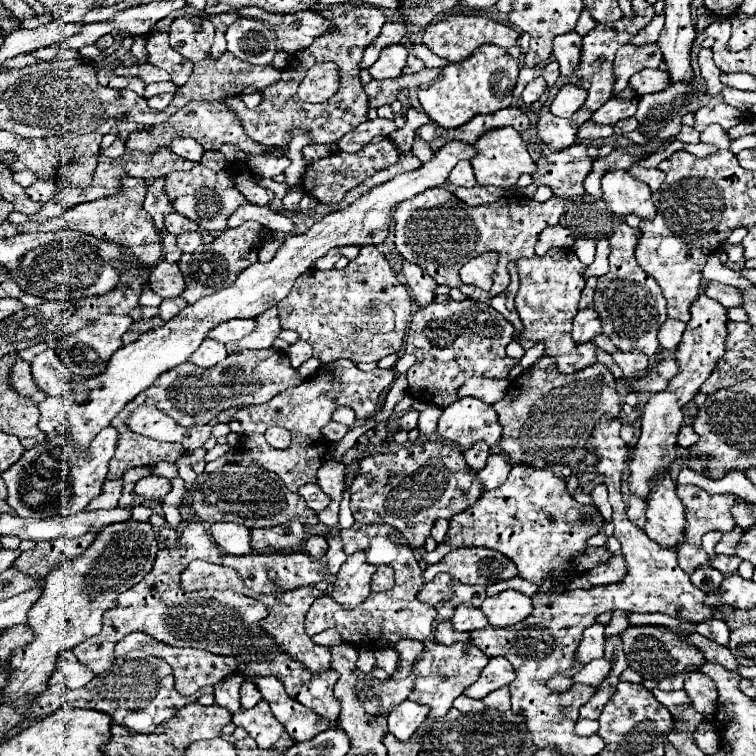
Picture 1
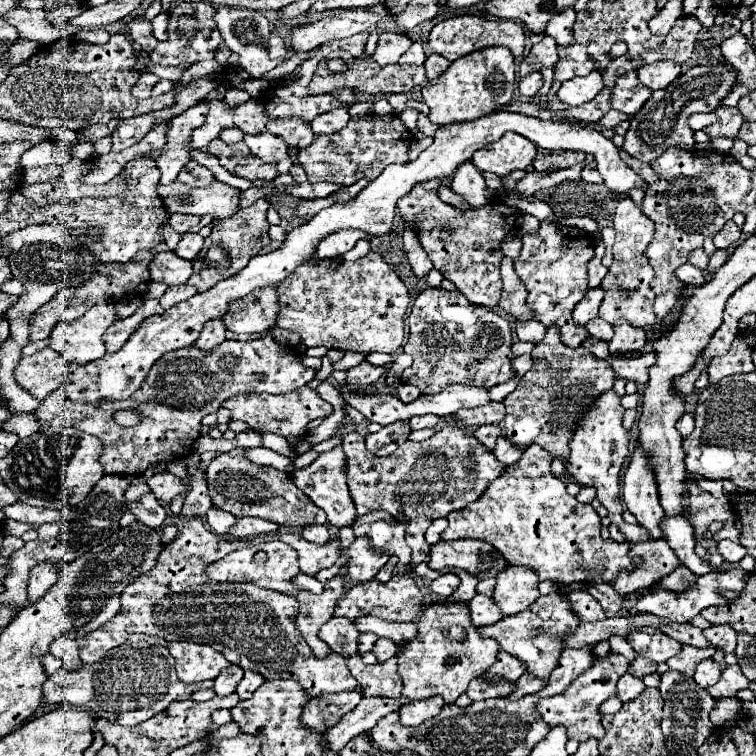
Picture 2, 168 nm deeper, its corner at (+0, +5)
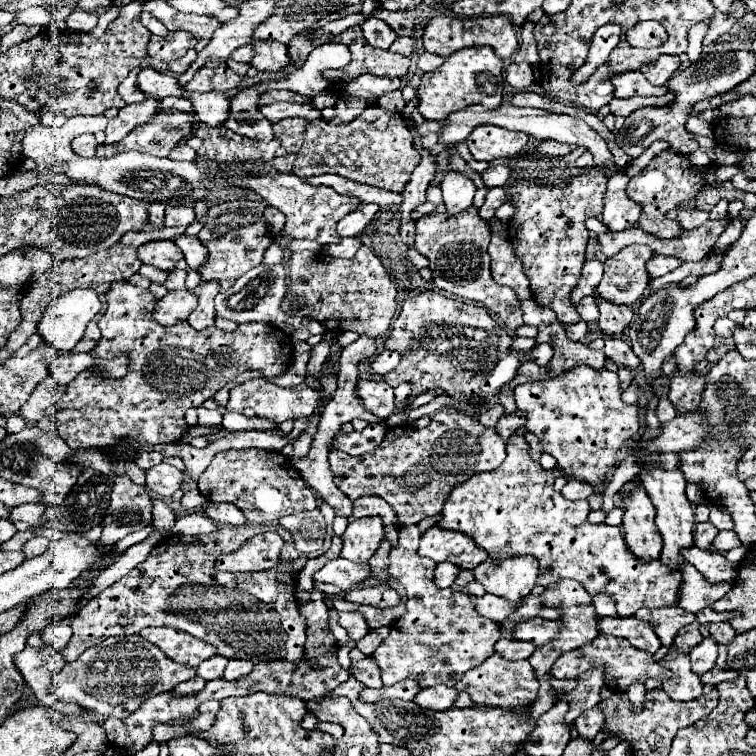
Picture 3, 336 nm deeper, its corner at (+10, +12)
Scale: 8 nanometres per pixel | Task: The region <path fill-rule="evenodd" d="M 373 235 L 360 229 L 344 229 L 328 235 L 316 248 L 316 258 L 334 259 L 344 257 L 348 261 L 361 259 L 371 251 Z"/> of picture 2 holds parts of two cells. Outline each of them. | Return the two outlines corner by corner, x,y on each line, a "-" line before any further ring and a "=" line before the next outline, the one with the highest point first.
344,229
336,231
336,234
328,235
320,241
316,248
316,258
334,259
344,257
360,240
371,241
373,235
365,234
360,229
=
360,240
352,249
346,251
344,256
345,260
348,261
356,261
357,259
361,259
365,257
368,252
371,251
370,242
366,240

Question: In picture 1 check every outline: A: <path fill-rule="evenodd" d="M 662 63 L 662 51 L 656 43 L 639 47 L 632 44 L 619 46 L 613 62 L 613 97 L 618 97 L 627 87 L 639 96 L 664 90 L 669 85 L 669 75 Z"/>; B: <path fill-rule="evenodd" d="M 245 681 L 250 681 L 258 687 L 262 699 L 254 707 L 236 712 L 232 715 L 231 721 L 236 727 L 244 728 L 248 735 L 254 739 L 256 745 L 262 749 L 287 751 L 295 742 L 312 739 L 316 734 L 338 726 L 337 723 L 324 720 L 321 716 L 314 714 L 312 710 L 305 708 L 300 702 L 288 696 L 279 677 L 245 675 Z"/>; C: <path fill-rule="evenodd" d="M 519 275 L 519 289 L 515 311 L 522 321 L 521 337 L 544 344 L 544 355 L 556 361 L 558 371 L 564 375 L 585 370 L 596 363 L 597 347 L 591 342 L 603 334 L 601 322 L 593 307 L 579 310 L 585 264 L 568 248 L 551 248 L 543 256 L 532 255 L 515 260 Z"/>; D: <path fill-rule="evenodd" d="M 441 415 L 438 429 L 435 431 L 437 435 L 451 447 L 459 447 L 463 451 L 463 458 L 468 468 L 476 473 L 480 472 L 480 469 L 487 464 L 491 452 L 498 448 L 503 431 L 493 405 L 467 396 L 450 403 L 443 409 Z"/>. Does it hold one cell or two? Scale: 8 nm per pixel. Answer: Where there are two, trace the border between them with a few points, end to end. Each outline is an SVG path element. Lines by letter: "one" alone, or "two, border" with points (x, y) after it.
A: two, border (661, 67), (643, 67), (636, 71), (628, 80), (629, 86)
B: two, border (262, 699), (267, 703), (271, 713), (285, 731), (295, 741)
C: two, border (579, 310), (572, 319), (571, 337), (577, 343), (590, 342)
D: two, border (462, 450), (476, 442), (484, 442), (492, 450)

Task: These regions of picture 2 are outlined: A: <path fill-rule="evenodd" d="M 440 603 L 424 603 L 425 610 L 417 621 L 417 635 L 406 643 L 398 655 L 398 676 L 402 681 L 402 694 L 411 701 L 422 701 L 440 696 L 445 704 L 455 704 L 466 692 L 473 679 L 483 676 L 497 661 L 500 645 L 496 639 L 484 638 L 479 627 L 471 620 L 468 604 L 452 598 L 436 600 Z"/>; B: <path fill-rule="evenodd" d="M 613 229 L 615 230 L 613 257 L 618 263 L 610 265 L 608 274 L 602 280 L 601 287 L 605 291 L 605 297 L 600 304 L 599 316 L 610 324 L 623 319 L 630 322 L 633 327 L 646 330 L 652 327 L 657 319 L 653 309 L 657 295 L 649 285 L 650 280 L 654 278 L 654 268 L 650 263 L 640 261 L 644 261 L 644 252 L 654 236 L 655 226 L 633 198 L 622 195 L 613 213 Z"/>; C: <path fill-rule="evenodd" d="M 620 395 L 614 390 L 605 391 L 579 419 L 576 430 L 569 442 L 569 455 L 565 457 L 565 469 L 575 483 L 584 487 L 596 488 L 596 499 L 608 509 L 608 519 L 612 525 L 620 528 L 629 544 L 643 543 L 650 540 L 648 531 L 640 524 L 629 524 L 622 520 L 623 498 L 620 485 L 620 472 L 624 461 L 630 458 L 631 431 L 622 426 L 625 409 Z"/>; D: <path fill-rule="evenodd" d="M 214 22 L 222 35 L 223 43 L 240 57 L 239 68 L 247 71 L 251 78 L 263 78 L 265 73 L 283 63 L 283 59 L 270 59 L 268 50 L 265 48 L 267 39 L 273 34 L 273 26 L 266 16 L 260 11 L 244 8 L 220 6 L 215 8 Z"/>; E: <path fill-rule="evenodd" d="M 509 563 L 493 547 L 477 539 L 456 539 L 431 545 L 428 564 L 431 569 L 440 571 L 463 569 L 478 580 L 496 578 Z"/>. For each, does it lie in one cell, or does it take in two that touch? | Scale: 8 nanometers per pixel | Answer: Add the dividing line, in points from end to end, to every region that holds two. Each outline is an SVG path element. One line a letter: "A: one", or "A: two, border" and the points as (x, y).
A: one
B: one
C: one
D: one
E: one

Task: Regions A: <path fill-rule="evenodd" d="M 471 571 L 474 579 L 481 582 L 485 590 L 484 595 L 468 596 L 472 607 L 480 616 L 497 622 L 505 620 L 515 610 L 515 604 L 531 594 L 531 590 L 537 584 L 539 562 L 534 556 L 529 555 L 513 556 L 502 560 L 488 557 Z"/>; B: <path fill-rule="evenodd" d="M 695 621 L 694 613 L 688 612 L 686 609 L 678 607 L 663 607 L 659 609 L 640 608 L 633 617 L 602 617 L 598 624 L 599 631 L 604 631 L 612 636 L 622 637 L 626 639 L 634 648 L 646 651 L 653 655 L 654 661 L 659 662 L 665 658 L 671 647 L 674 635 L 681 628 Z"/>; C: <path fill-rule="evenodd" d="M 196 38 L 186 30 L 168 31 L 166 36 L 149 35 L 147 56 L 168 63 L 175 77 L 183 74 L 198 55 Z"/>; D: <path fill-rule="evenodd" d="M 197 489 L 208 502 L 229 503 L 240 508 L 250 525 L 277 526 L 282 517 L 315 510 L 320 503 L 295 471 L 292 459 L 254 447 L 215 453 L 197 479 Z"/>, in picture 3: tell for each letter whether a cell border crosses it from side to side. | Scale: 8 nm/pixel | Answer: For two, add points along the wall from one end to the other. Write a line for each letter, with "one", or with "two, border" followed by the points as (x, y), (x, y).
A: two, border (485, 593), (493, 593), (514, 604)
B: two, border (633, 617), (644, 619), (659, 639), (661, 646), (653, 655)
C: two, border (194, 49), (191, 48), (168, 63)
D: one

